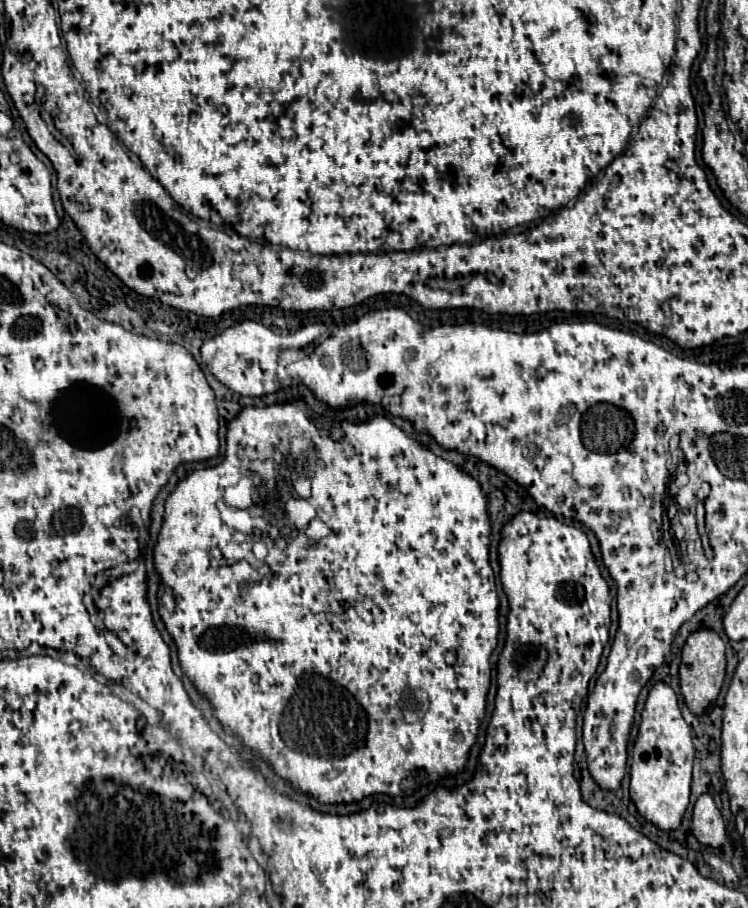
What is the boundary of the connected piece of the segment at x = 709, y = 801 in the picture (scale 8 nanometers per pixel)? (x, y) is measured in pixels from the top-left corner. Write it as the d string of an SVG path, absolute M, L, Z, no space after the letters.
M701 795L693 809L693 835L705 847L721 847L725 841L725 823L711 795Z

